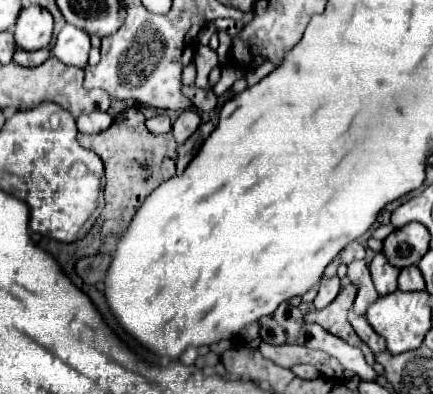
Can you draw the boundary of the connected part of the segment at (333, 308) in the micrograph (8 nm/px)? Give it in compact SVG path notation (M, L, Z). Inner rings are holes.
M352 283L344 285L338 293L338 297L324 309L320 311L310 311L304 315L304 321L306 323L318 323L322 325L328 333L332 335L338 335L340 339L344 339L346 343L350 345L356 345L362 349L366 361L370 365L374 365L374 353L368 349L368 345L354 333L352 325L348 323L348 313L350 313L350 307L354 303L354 297L356 297L356 287Z

